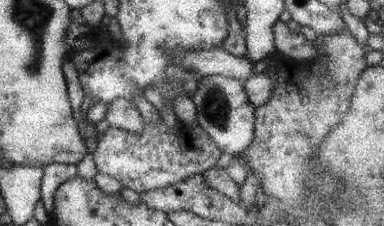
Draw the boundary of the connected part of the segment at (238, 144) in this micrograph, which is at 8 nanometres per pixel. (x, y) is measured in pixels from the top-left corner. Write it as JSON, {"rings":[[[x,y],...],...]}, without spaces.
{"rings":[[[221,75],[205,76],[197,82],[190,97],[195,106],[196,123],[205,130],[221,153],[241,153],[253,139],[254,108],[244,92],[243,81]]]}

